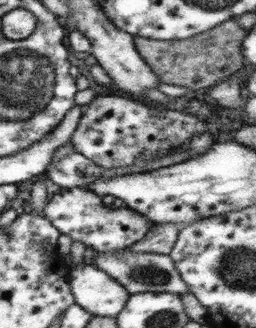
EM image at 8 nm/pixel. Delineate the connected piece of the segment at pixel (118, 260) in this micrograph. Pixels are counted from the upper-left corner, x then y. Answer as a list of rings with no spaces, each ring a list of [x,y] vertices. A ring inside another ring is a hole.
[[[125,248],[97,253],[93,260],[93,265],[103,268],[111,278],[122,284],[130,295],[139,292],[172,292],[182,295],[188,292],[188,286],[180,277],[180,272],[175,268],[173,259],[169,255],[133,253],[129,248]]]

